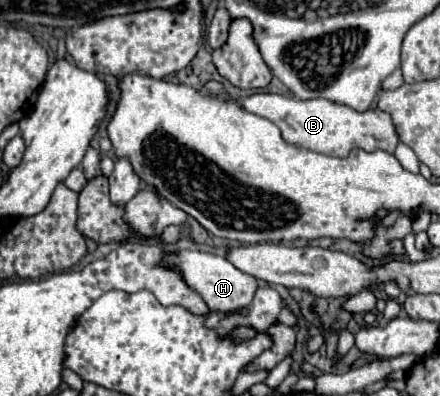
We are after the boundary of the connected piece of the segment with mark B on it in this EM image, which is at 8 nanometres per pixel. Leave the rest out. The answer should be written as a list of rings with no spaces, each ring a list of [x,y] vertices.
[[[254,93],[250,97],[234,99],[244,111],[260,115],[276,123],[282,131],[282,139],[290,145],[304,147],[310,151],[324,151],[332,157],[344,157],[352,147],[364,147],[364,151],[384,149],[392,153],[398,145],[398,135],[394,123],[386,111],[368,109],[364,113],[354,111],[348,105],[340,105],[328,99],[294,99],[276,93]]]

